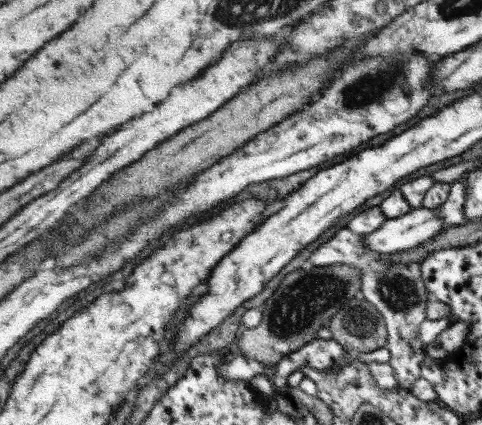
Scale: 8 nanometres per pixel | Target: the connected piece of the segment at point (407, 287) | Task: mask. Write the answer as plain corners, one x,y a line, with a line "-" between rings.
346,226
339,229
336,235
312,252
310,262
315,266
325,267
337,264
347,264
361,270
361,291
364,298
381,312
386,320
391,350
391,366
395,368
399,386
411,389
421,378
421,362
427,356
427,345
421,338
421,325
427,320
427,306
432,300
425,288
421,275
421,265
417,262
405,264
389,264
383,255
369,251
364,244
363,236
349,230

